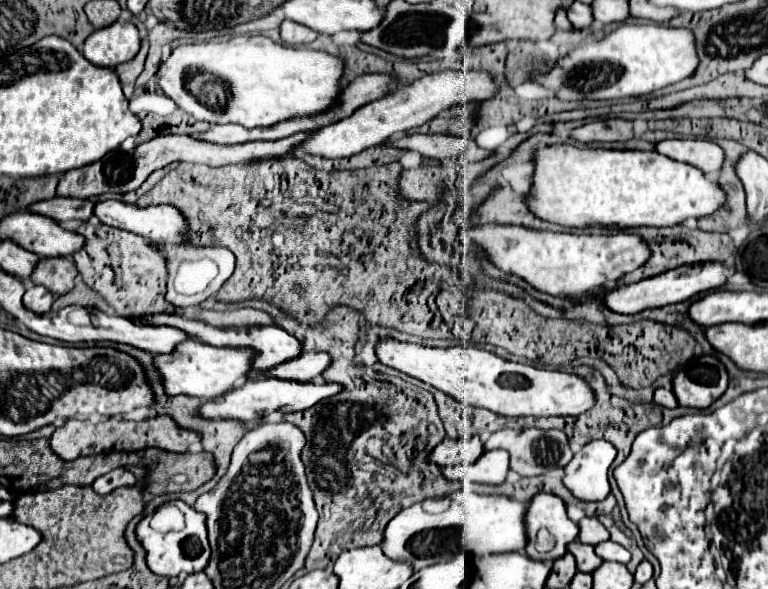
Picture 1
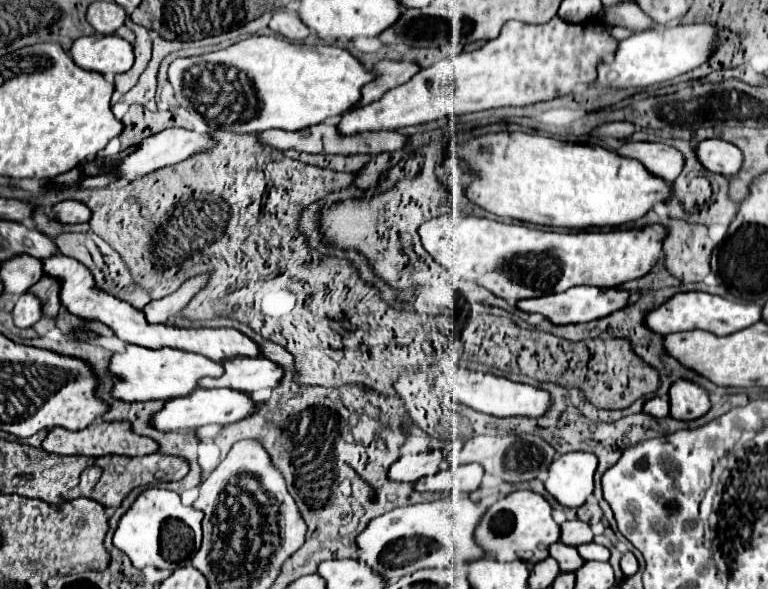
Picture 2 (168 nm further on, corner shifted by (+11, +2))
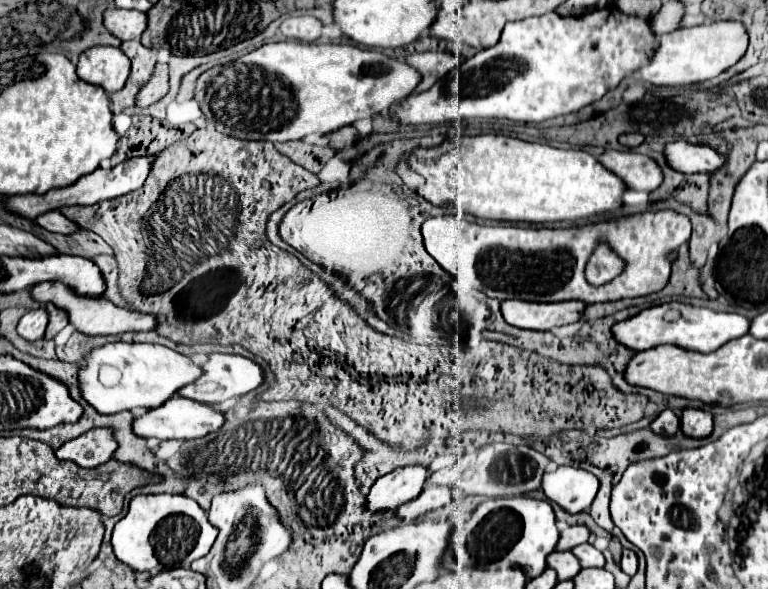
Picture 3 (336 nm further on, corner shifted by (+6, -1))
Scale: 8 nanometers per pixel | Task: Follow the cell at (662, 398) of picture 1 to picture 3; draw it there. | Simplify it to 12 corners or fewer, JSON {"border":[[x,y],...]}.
{"border":[[671,409],[661,411],[651,429],[657,435],[675,435],[679,417]]}

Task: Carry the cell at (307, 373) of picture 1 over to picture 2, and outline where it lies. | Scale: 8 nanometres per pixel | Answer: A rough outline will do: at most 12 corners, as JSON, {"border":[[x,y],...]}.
{"border":[[268,358],[222,362],[224,376],[202,388],[272,390],[284,368]]}

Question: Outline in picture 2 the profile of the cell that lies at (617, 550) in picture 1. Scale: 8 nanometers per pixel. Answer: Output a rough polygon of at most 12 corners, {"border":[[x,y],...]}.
{"border":[[596,542],[578,546],[584,560],[610,560],[610,550]]}

